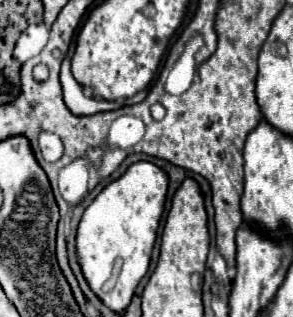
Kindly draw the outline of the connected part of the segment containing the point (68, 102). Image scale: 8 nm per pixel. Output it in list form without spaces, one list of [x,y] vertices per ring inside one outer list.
[[[71,52],[65,56],[65,60],[61,64],[59,82],[61,82],[61,90],[63,90],[63,102],[69,108],[69,112],[75,116],[91,116],[97,112],[117,110],[121,106],[119,102],[89,98],[83,94],[83,86],[71,74]]]

